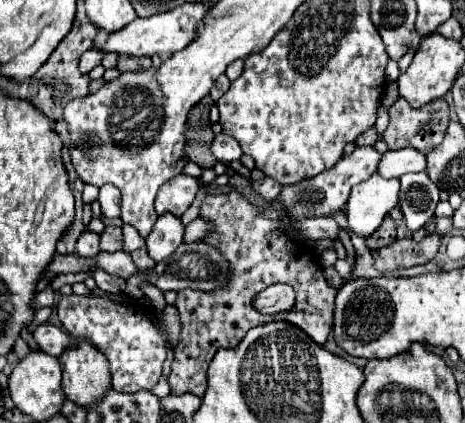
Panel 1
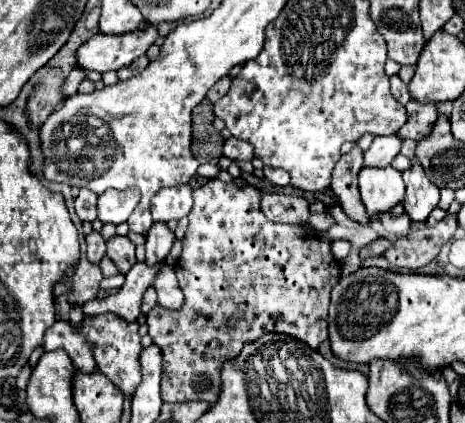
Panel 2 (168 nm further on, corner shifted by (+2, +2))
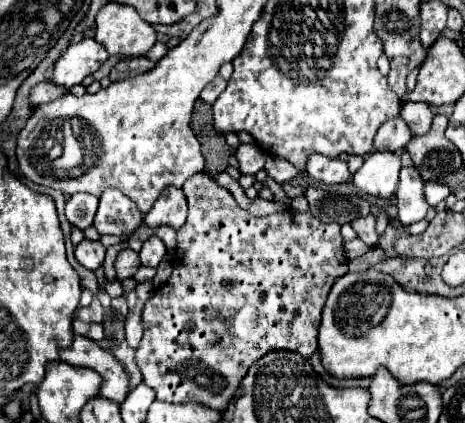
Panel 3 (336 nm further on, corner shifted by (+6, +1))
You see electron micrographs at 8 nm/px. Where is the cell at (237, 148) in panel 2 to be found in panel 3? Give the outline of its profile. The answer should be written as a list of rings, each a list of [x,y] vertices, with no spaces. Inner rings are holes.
[[[240,145],[236,149],[236,159],[244,175],[256,175],[260,169],[264,169],[266,155],[256,145]]]

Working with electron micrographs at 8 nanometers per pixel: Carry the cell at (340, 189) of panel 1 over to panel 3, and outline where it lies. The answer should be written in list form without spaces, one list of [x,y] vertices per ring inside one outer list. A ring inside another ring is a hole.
[[[400,115],[396,119],[388,119],[384,127],[380,127],[376,139],[374,139],[374,149],[378,151],[400,151],[404,145],[412,139],[412,131],[408,131],[408,125]]]

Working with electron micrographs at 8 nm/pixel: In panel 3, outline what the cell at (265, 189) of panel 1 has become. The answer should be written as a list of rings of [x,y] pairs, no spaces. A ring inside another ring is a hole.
[[[274,155],[266,157],[266,171],[278,183],[286,183],[300,173],[300,171],[296,171],[296,167],[292,167],[292,163],[288,163],[286,159],[274,157]]]

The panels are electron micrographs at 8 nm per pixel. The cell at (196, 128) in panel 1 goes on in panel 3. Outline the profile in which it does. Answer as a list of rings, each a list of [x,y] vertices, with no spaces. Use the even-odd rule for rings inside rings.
[[[196,101],[196,113],[194,113],[194,133],[202,145],[202,155],[206,157],[206,173],[220,173],[228,167],[228,159],[232,155],[232,149],[228,147],[222,133],[218,133],[210,119],[210,105],[204,101]]]

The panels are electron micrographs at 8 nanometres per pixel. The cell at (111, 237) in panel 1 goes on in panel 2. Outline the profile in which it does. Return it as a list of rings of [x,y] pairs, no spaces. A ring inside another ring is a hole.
[[[116,234],[116,236],[112,236],[112,238],[106,242],[106,246],[108,246],[108,250],[106,250],[108,258],[120,268],[122,274],[126,274],[126,272],[130,270],[130,266],[136,262],[134,244],[132,244],[128,238]]]

